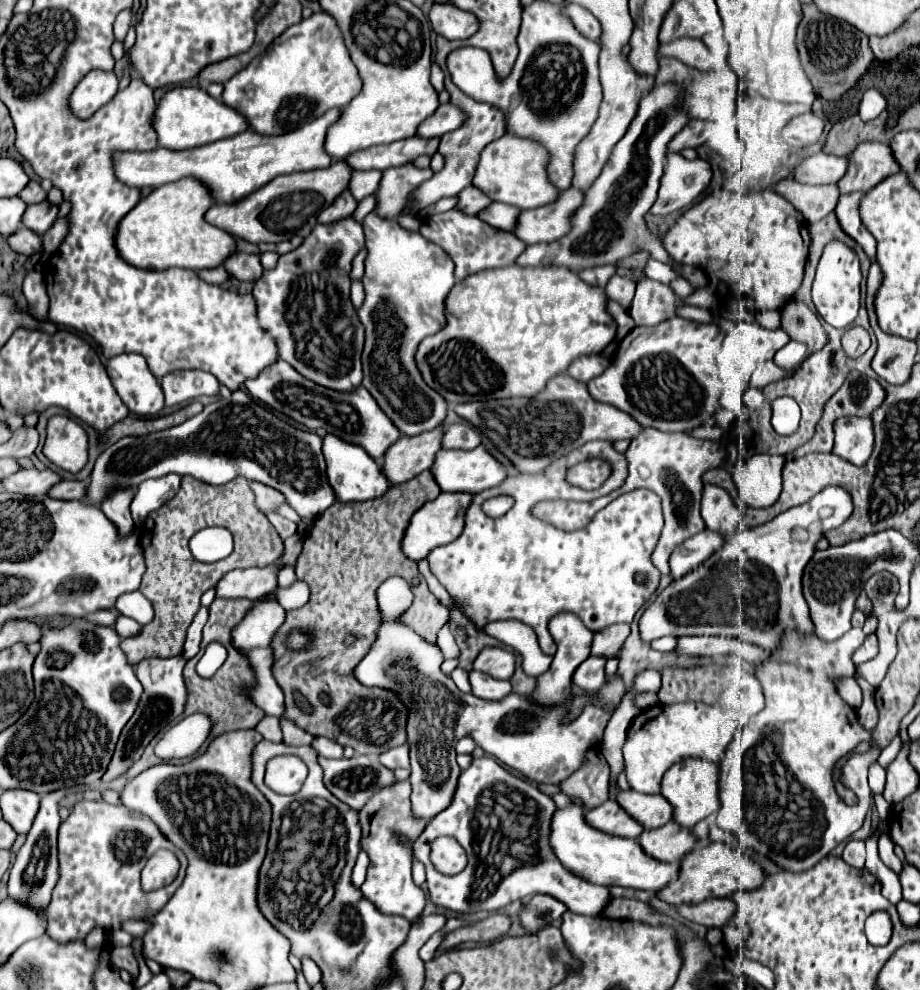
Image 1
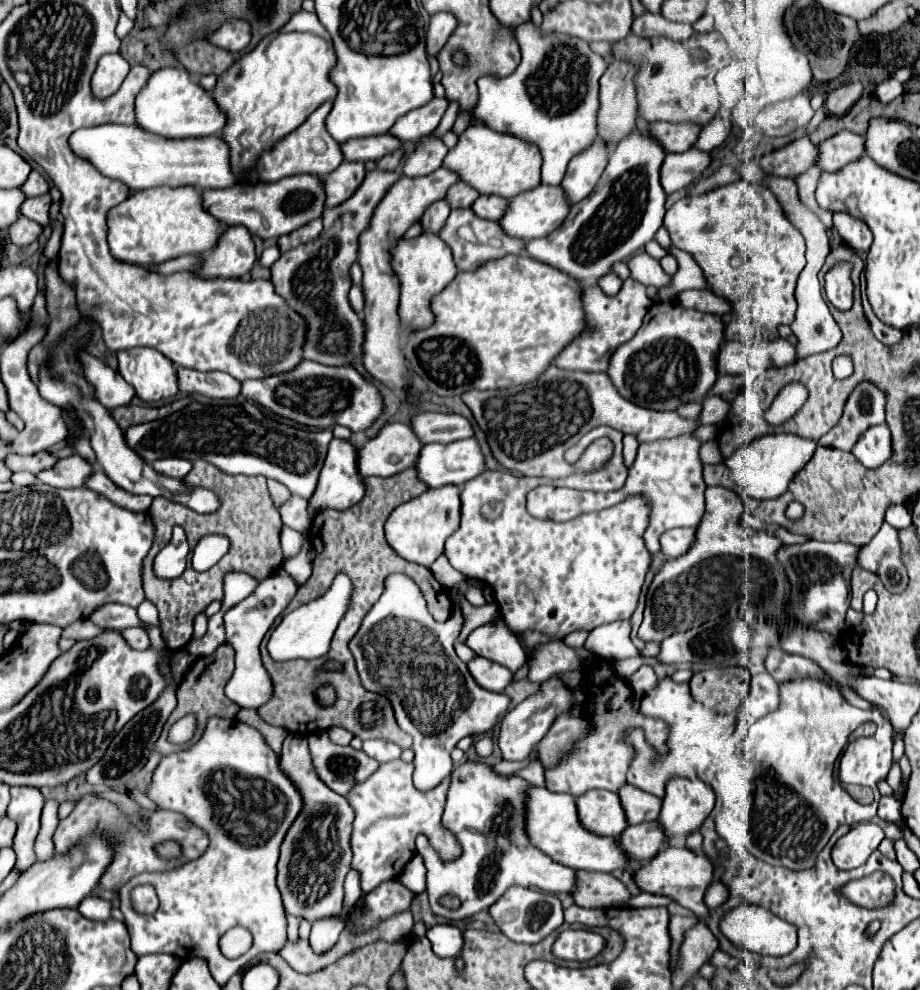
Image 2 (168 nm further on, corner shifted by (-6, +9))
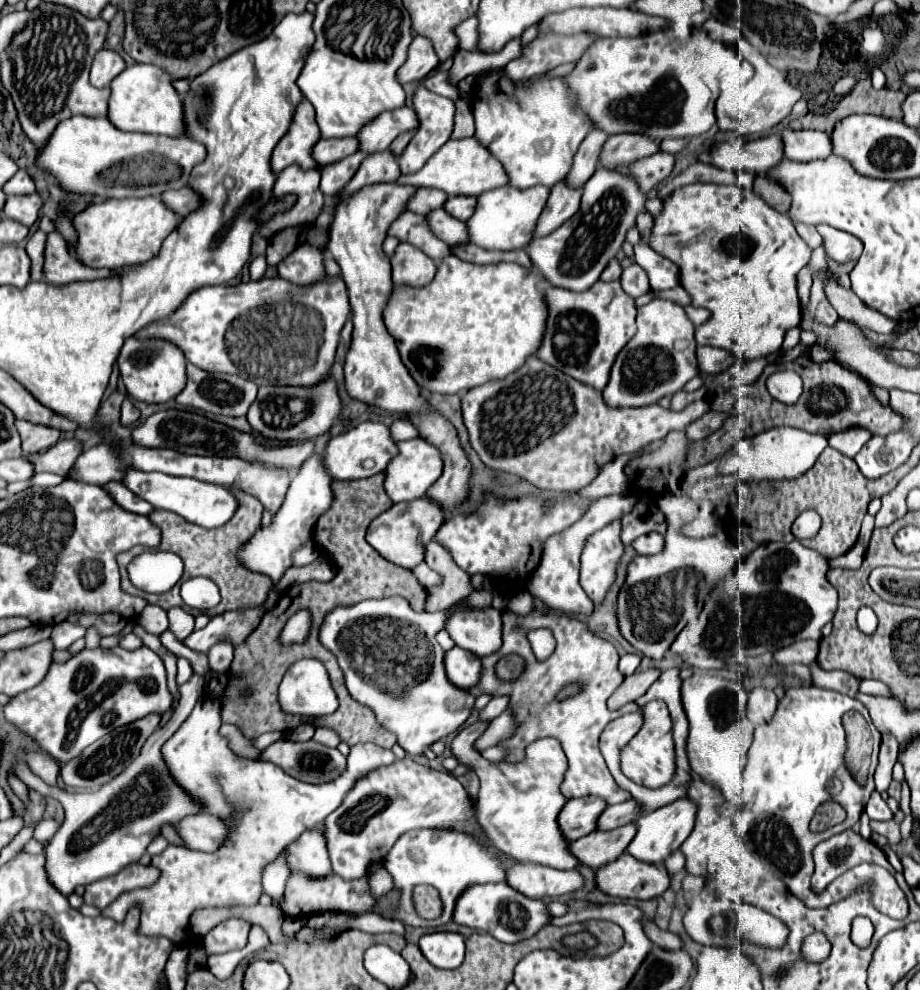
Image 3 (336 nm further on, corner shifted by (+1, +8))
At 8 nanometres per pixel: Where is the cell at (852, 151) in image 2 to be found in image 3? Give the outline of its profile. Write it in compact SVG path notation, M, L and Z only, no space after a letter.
M783 131L785 157L797 163L809 163L815 159L825 159L833 153L831 135L823 131Z

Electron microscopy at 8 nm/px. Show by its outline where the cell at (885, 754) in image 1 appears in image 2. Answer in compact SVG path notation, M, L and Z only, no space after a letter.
M893 762L892 768L890 769L890 772L887 776L886 781L892 787L893 791L901 792L900 801L902 800L902 797L903 797L903 792L900 788L901 778L902 778L902 772L901 772L900 766L898 763Z

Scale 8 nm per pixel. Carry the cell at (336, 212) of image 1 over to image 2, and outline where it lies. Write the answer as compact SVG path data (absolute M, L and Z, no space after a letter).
M342 162L334 172L326 176L326 206L338 206L348 200L362 184L366 170L364 162Z

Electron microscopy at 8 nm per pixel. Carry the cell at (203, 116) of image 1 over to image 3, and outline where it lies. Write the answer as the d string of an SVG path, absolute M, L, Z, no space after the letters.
M135 63L127 67L115 83L111 83L111 101L109 101L109 121L123 131L141 131L167 137L187 135L185 125L185 107L183 97L173 87L171 75L167 75L157 65Z

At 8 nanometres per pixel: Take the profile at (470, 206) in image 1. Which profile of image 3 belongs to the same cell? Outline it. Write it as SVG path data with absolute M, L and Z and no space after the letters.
M423 187L423 189L419 189L415 193L415 197L411 199L411 205L407 205L407 209L415 211L415 213L427 215L429 211L443 207L445 201L447 201L447 197L449 195L443 193L443 191L439 191L439 189L427 189L427 187Z

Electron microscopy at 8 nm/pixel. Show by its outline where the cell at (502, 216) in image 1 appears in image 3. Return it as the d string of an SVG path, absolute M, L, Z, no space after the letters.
M449 197L443 207L453 217L457 217L461 221L467 221L475 213L475 205L477 205L475 197Z

